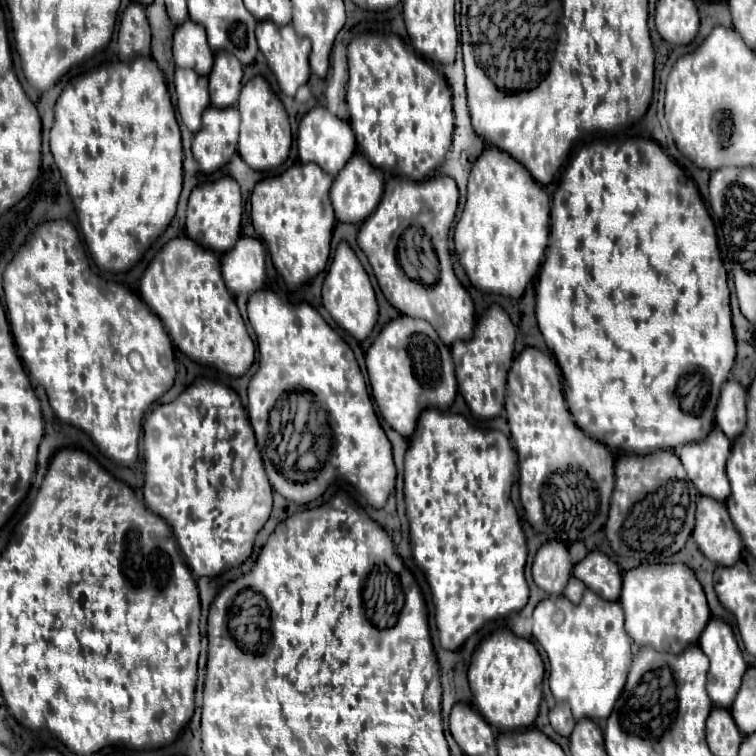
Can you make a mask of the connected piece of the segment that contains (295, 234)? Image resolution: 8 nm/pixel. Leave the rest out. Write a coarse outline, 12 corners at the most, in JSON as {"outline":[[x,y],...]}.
{"outline":[[296,163],[252,193],[252,225],[290,289],[328,261],[328,183]]}

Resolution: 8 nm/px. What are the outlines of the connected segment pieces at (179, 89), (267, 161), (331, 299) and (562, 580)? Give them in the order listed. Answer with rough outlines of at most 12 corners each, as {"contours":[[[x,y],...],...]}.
{"contours":[[[176,69],[178,113],[196,131],[210,103],[208,77]],[[262,75],[242,87],[240,157],[256,171],[284,163],[292,129]],[[346,241],[334,251],[322,305],[358,341],[378,317],[374,289]],[[546,541],[532,563],[536,585],[562,595],[572,561],[562,541]]]}

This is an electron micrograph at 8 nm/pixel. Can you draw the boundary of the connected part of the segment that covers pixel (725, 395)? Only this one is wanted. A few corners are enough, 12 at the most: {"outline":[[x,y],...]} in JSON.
{"outline":[[728,379],[716,407],[716,427],[730,439],[744,431],[746,389]]}

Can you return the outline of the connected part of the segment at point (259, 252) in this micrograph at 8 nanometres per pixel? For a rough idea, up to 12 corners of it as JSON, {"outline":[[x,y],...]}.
{"outline":[[242,235],[222,253],[230,293],[252,293],[266,283],[260,239]]}

